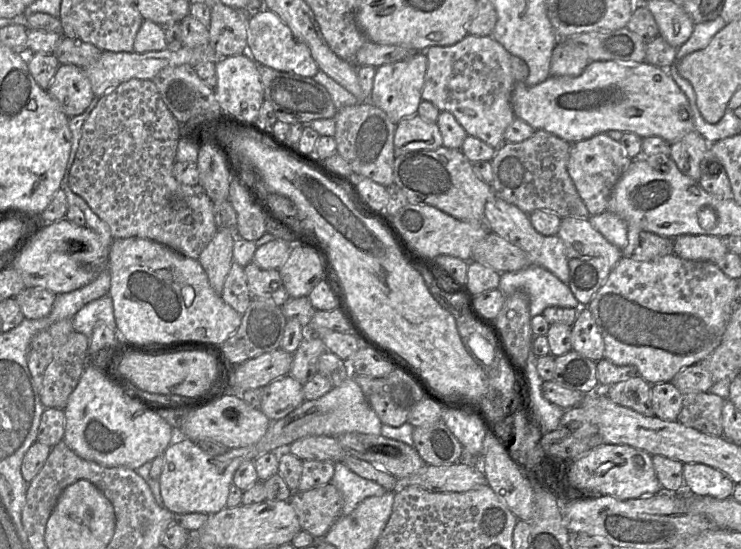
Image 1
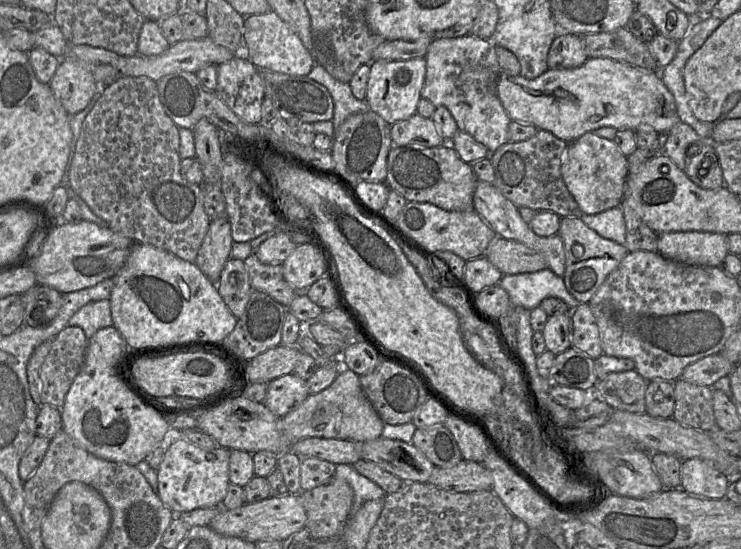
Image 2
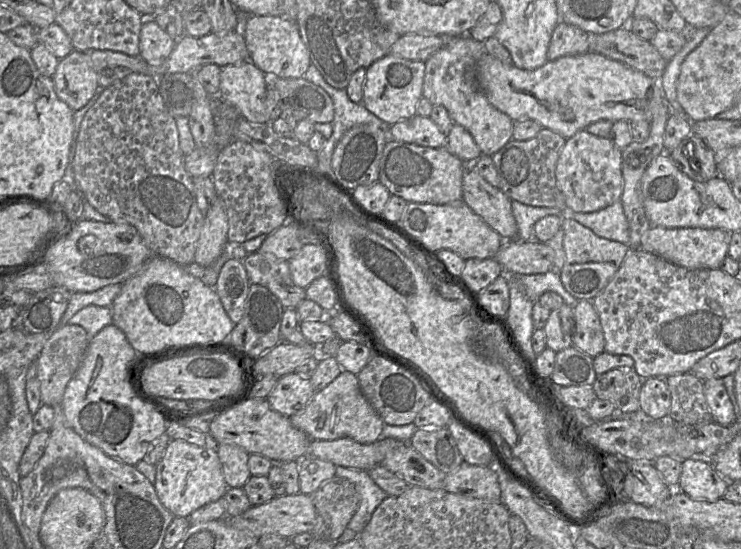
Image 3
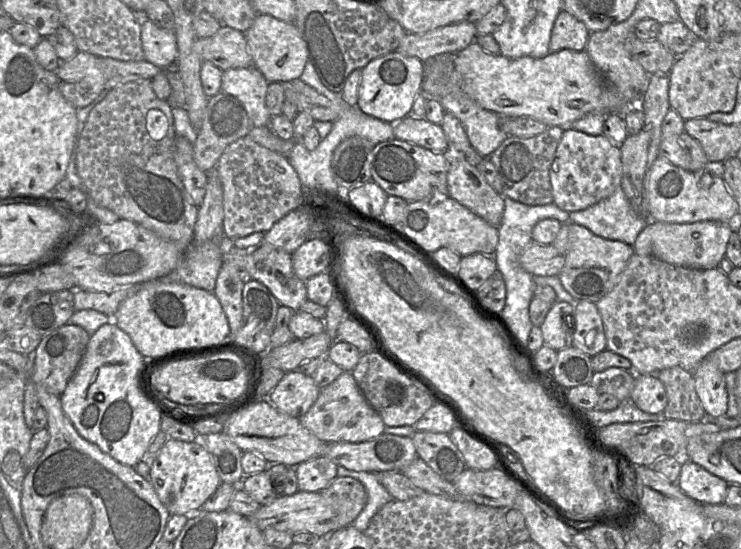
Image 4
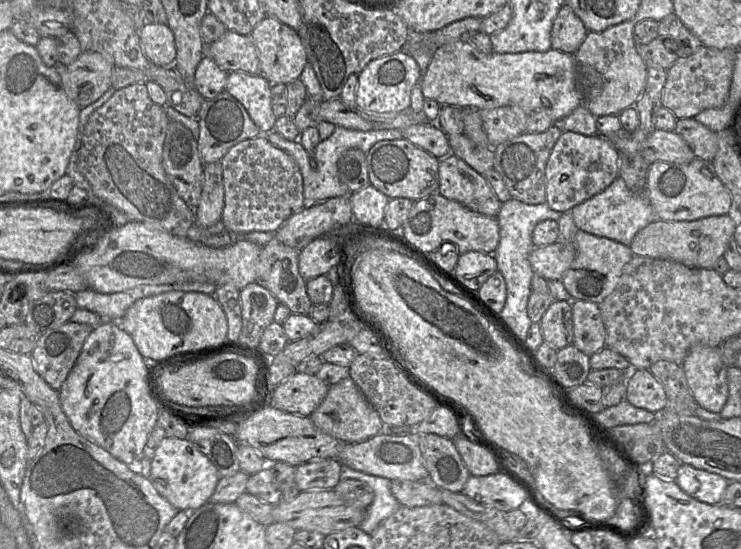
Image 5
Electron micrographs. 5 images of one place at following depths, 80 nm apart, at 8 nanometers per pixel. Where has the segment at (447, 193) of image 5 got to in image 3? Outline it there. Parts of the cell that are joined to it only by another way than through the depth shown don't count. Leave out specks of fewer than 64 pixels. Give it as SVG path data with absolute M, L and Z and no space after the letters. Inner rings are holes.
M467 166L462 189L462 201L504 241L516 239L518 228L511 200L498 187L492 186L474 168Z

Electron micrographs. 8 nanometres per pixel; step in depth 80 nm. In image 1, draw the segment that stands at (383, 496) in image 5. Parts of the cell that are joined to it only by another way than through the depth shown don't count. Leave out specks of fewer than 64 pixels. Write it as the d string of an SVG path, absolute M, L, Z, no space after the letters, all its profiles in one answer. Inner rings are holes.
M343 462L335 463L331 483L343 495L342 516L349 515L367 497L381 496L386 493L386 490L381 485L360 477L352 472Z

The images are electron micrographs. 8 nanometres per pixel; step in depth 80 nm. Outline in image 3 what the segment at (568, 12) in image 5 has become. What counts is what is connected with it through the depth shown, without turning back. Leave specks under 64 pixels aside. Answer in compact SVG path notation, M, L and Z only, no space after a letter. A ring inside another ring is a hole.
M560 21L555 27L547 52L548 61L589 51L590 35L578 27Z

